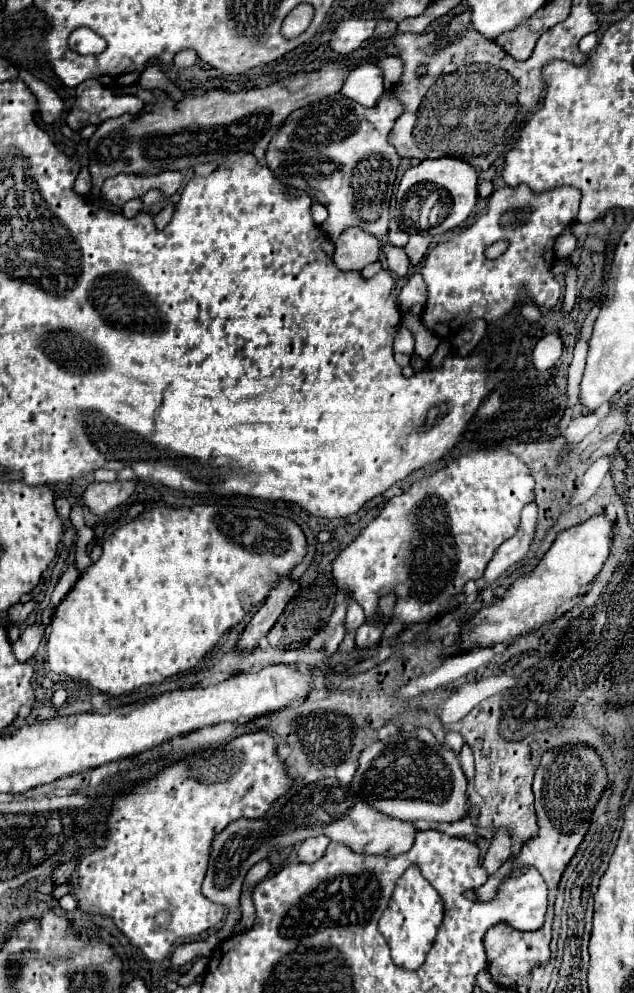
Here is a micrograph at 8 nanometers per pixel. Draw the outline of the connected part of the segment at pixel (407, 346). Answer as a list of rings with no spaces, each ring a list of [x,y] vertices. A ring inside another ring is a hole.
[[[401,328],[395,336],[395,352],[403,352],[403,354],[411,354],[413,352],[413,334],[405,328]]]

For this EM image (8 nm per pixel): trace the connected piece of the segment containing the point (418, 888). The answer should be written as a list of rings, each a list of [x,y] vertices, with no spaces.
[[[411,866],[405,870],[405,874],[399,878],[397,888],[389,900],[389,906],[385,908],[381,920],[379,920],[379,932],[391,946],[391,958],[397,966],[407,970],[417,970],[433,946],[437,928],[443,920],[443,904],[435,888],[421,876],[421,870],[417,866]]]

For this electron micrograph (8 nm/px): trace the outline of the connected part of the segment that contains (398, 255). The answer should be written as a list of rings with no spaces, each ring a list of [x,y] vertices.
[[[387,246],[383,248],[383,254],[389,256],[387,264],[389,264],[389,270],[395,272],[397,278],[407,278],[409,276],[409,260],[407,260],[407,254],[403,248],[395,248],[395,246]]]

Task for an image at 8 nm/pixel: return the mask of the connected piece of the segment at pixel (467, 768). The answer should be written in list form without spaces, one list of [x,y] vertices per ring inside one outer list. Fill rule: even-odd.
[[[463,744],[461,752],[459,752],[459,760],[461,760],[461,766],[463,766],[465,776],[471,780],[473,774],[475,774],[475,768],[473,768],[473,752],[471,752],[471,748],[467,744]]]

